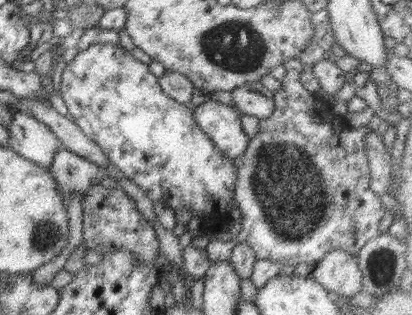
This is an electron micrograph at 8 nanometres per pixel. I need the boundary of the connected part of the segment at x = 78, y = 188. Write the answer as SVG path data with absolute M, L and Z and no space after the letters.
M65 149L57 150L49 169L67 207L72 193L78 193L83 200L88 196L90 187L104 176L104 171L91 164L91 161Z

